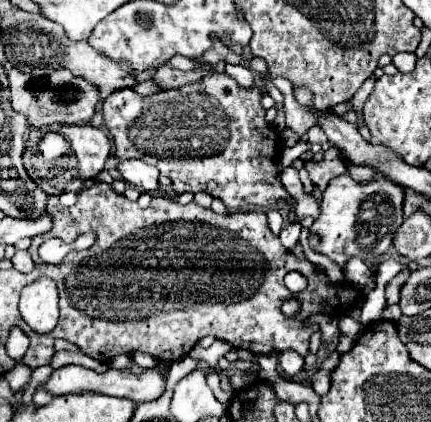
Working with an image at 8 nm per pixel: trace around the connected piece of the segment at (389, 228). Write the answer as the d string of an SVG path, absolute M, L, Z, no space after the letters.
M349 175L335 177L323 193L321 215L309 227L311 233L321 237L317 251L329 255L341 267L349 255L383 255L393 245L393 233L403 223L403 199L403 187L387 177L377 177L377 181L369 183L357 183Z

